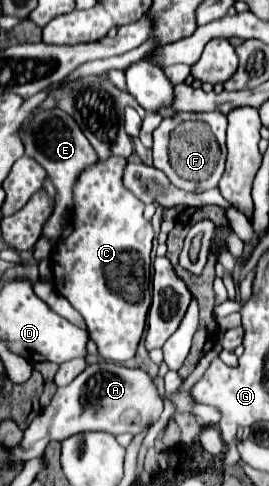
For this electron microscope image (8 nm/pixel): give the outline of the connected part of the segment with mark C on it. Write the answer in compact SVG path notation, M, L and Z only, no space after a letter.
M111 156L97 160L85 168L73 186L73 232L61 238L51 256L53 262L53 286L63 294L71 306L85 318L87 330L97 344L99 356L113 362L125 362L135 356L137 344L145 330L145 318L151 302L151 278L149 278L149 254L155 238L151 222L143 218L145 204L123 186L123 170L127 158Z

